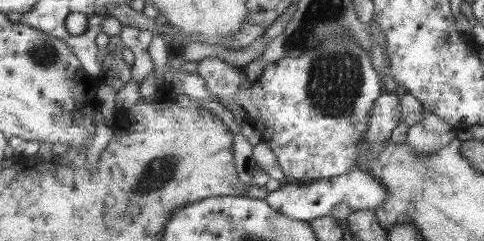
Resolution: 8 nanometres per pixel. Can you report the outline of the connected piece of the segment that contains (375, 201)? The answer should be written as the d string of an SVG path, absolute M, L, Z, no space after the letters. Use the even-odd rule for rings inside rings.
M356 166L348 174L332 177L329 179L320 179L316 181L307 181L304 186L294 186L284 182L280 189L268 193L265 198L268 204L273 205L286 216L293 217L294 220L312 222L316 218L322 218L332 215L333 208L340 203L347 202L354 211L368 209L376 211L390 198L390 192L386 186L382 186L380 178L364 171Z

